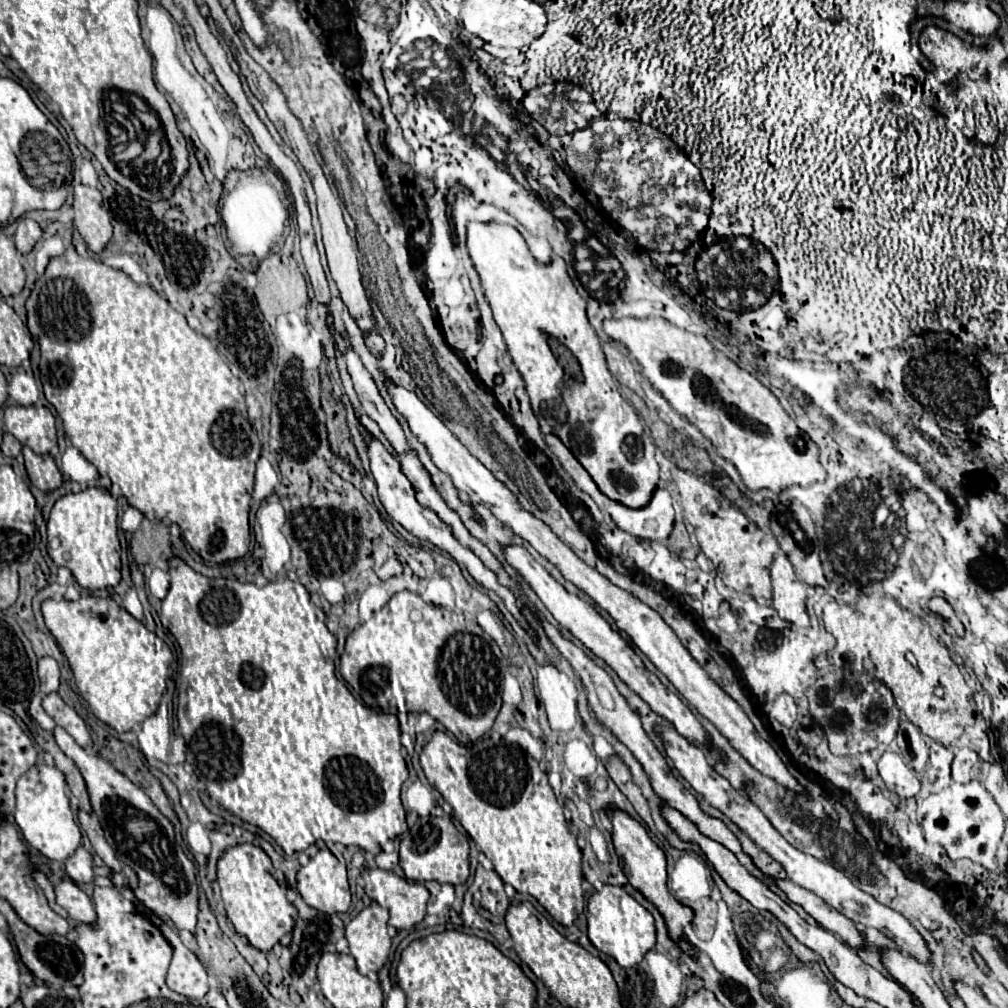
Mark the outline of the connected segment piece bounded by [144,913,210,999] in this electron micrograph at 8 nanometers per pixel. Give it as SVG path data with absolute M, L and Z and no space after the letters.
M144 913L166 937L166 941L172 945L174 949L174 957L168 969L168 977L166 983L172 991L190 997L190 999L202 999L208 993L208 977L206 977L206 969L200 965L198 957L182 943L182 939L178 937L178 933L168 927L160 917L152 915L152 913Z

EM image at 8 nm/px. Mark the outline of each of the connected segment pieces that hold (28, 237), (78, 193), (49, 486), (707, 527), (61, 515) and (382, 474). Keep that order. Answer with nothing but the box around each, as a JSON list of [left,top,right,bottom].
[[14,219,42,255],[72,181,112,253],[24,447,62,491],[672,467,780,599],[47,487,121,589],[368,439,526,627]]

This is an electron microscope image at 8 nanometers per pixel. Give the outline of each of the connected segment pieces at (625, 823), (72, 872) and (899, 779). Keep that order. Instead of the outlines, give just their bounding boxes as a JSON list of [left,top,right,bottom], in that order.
[[612,811,696,957],[66,847,94,885],[878,753,920,797]]

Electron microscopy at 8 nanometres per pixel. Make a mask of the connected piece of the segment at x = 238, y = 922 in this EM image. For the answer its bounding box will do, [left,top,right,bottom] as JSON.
[218,843,298,953]

